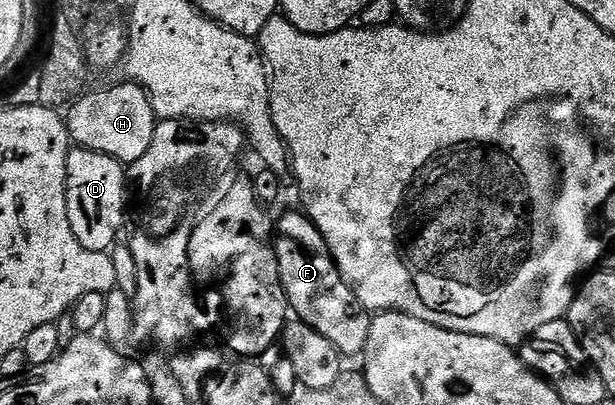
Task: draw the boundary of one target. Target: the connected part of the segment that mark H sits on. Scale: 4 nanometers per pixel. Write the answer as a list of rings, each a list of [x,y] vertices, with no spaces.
[[[121,80],[118,86],[109,86],[106,90],[95,91],[94,94],[89,93],[82,93],[64,115],[70,139],[80,149],[111,156],[122,164],[139,160],[139,156],[143,156],[143,152],[151,148],[151,136],[155,136],[159,121],[157,113],[151,108],[148,92],[135,82]]]

